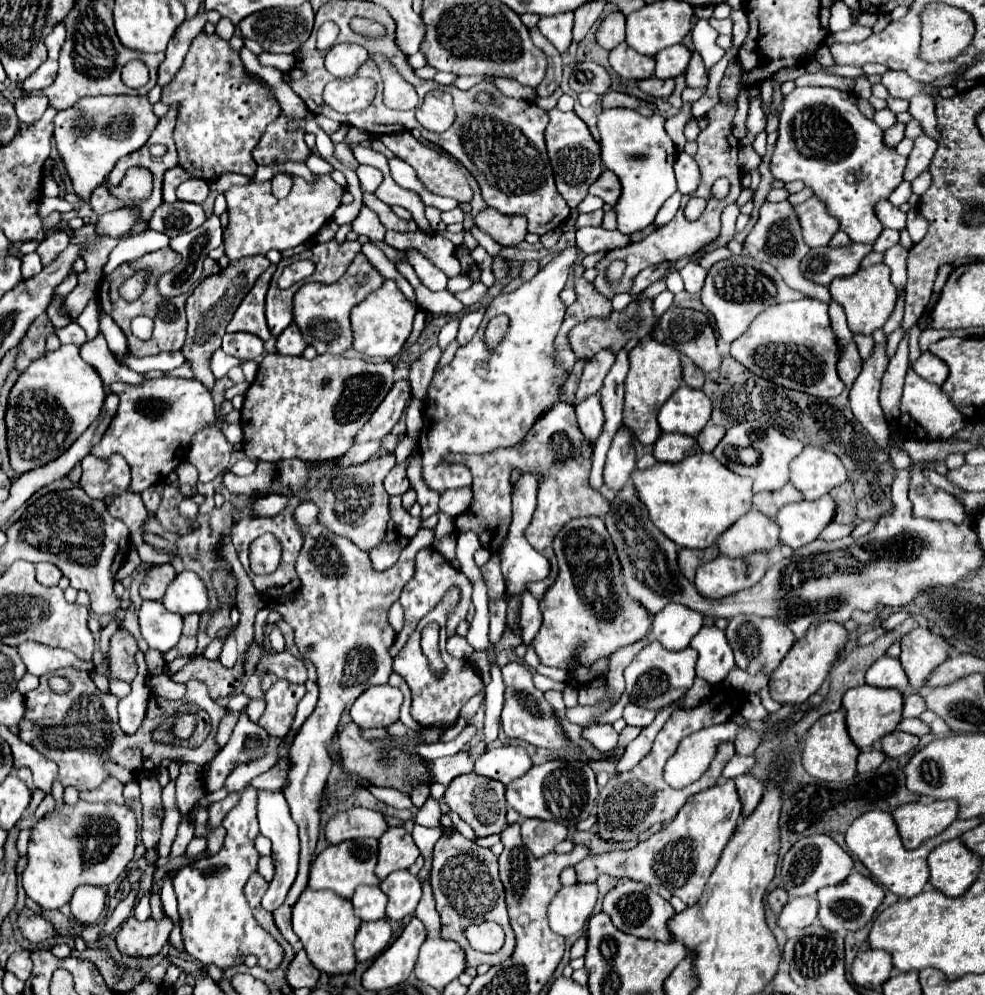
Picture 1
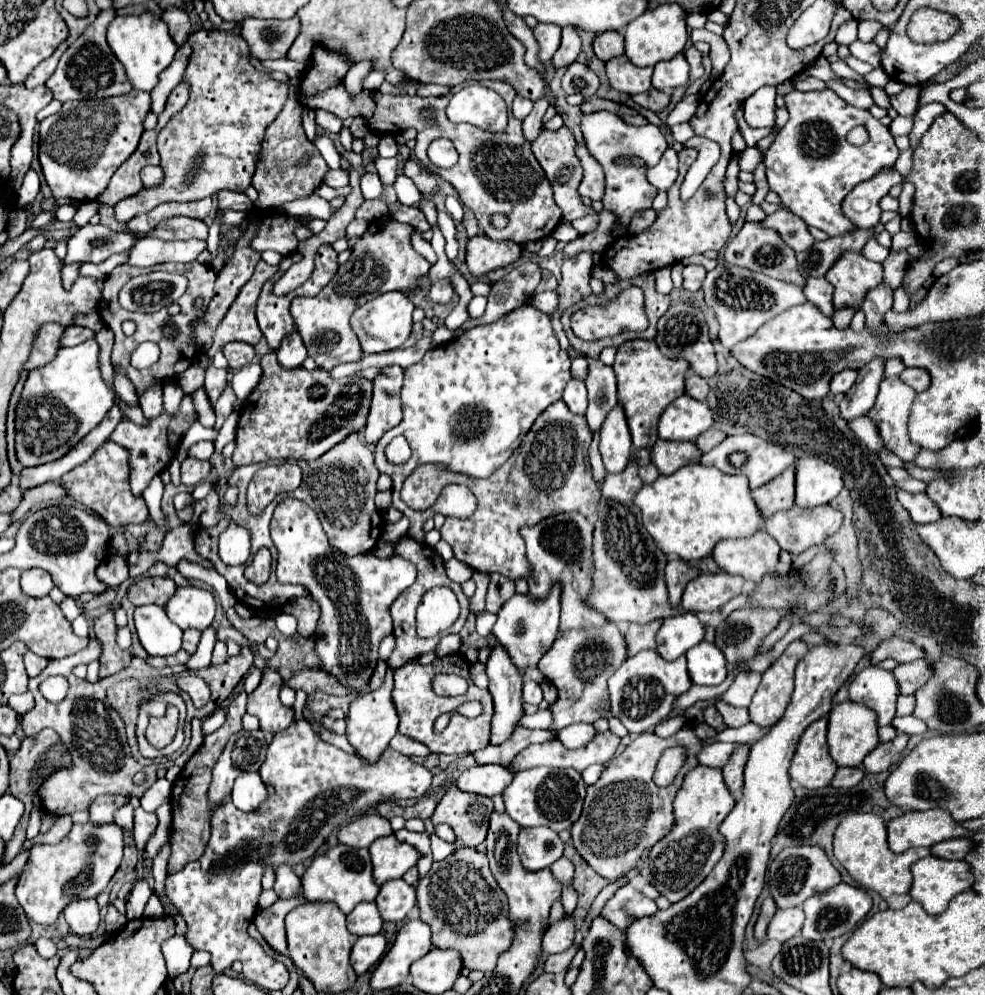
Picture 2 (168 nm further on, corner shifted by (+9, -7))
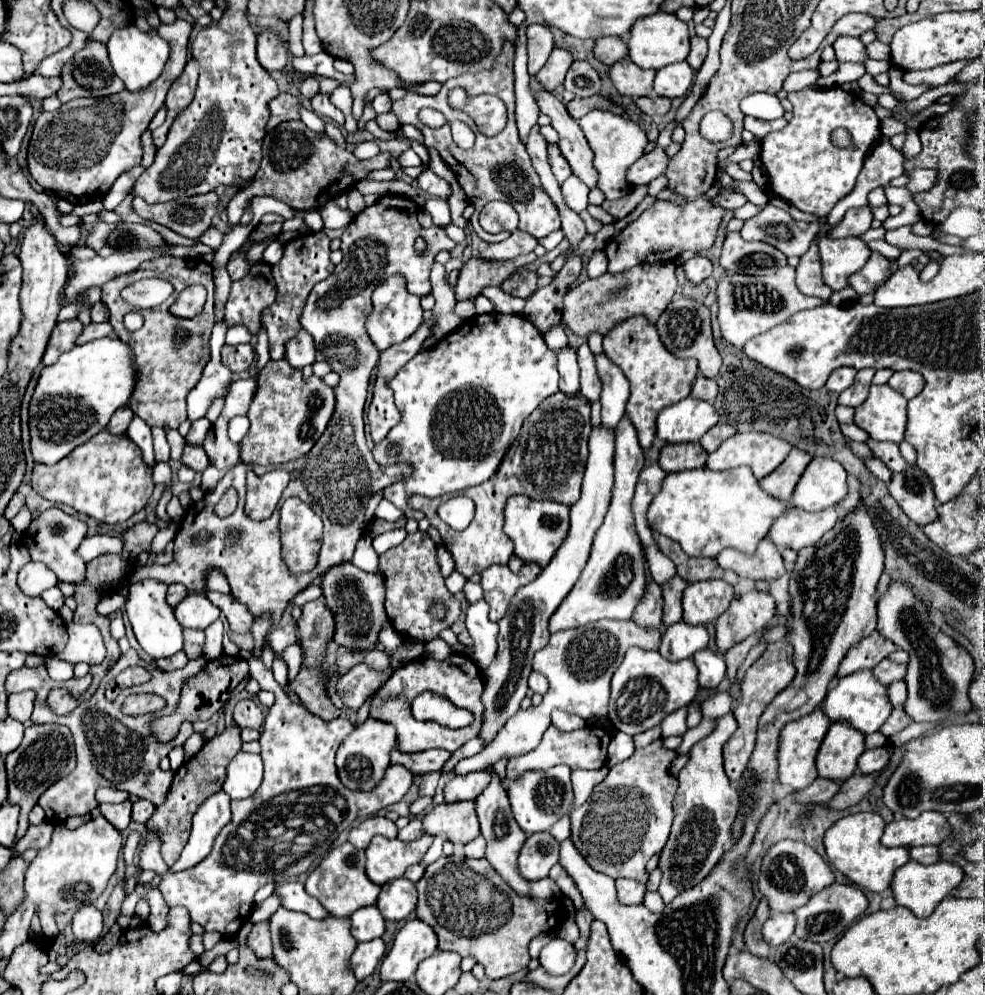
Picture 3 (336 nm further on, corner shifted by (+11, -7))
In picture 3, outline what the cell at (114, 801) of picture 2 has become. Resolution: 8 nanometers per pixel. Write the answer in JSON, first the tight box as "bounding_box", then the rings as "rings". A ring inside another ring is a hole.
{"bounding_box":[99,800,131,832],"rings":[[[129,800],[119,802],[119,804],[101,804],[99,810],[119,832],[125,830],[131,822],[131,802]]]}

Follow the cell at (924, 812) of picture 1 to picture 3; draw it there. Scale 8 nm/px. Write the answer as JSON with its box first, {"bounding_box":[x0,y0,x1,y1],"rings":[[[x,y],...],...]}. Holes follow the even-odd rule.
{"bounding_box":[883,812,951,846],"rings":[[[923,812],[919,818],[899,818],[885,826],[883,846],[939,846],[951,834],[951,826],[941,812]]]}

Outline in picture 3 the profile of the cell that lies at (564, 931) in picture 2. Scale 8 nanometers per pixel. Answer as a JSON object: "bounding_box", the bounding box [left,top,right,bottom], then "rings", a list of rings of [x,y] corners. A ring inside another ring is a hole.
{"bounding_box":[539,938,577,976],"rings":[[[553,938],[553,940],[549,940],[547,946],[543,946],[539,962],[547,974],[561,976],[573,968],[575,956],[577,956],[577,952],[575,952],[573,944],[569,944],[567,940],[561,940],[561,938]]]}

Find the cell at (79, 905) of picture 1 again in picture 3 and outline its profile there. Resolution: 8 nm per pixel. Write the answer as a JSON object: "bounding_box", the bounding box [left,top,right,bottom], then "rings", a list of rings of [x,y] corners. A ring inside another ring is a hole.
{"bounding_box":[73,906,103,942],"rings":[[[83,906],[73,916],[73,934],[81,942],[97,942],[103,932],[103,914],[95,906]]]}

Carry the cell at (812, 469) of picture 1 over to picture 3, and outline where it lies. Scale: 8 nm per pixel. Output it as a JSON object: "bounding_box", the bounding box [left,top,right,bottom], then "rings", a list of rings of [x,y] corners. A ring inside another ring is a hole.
{"bounding_box":[791,458,847,512],"rings":[[[813,458],[791,496],[797,508],[819,512],[839,504],[847,494],[847,472],[831,458]]]}

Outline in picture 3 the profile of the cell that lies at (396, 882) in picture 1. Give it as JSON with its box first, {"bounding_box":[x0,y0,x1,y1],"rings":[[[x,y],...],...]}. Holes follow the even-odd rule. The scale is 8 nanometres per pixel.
{"bounding_box":[377,878,417,920],"rings":[[[407,878],[391,880],[381,886],[381,894],[377,900],[377,908],[381,910],[385,920],[405,920],[415,912],[417,906],[417,890],[415,884]]]}

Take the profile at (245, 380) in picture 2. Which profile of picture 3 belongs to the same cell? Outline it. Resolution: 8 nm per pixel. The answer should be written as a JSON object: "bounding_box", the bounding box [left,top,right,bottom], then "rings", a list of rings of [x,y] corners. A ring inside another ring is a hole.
{"bounding_box":[255,326,269,370],"rings":[[[261,326],[259,332],[257,332],[257,346],[255,346],[255,352],[257,352],[257,366],[259,370],[269,362],[269,348],[267,348],[267,332],[265,328]]]}

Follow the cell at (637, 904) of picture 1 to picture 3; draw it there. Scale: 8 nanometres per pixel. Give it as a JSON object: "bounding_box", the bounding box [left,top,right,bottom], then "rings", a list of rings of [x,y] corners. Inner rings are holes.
{"bounding_box":[617,878,645,904],"rings":[[[617,878],[617,900],[621,904],[641,904],[645,896],[645,884],[631,878]]]}

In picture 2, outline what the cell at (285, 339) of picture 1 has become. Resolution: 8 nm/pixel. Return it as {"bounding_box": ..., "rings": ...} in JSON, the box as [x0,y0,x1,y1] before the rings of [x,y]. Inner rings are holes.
{"bounding_box":[275,332,307,368],"rings":[[[297,332],[287,334],[281,340],[281,348],[277,348],[275,354],[283,368],[299,368],[303,364],[303,360],[307,358],[307,350],[305,350],[303,340]]]}

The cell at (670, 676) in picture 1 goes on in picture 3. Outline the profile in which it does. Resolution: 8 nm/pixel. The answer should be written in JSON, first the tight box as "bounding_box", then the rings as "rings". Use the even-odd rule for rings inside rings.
{"bounding_box":[609,648,699,736],"rings":[[[629,648],[621,666],[611,678],[611,698],[609,698],[609,722],[619,732],[635,736],[653,726],[659,726],[671,712],[689,704],[699,690],[697,666],[693,660],[669,662],[657,650]]]}

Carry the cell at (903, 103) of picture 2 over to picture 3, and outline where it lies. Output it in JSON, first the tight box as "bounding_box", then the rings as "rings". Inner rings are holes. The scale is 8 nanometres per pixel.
{"bounding_box":[859,74,891,94],"rings":[[[863,74],[863,76],[859,78],[859,86],[861,86],[861,90],[863,90],[863,92],[873,92],[873,94],[891,92],[889,88],[883,88],[883,86],[879,86],[879,84],[873,80],[873,76],[869,76],[869,74]]]}

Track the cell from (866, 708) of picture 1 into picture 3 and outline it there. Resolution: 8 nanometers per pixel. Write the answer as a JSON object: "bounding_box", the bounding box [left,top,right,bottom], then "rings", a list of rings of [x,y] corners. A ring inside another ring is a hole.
{"bounding_box":[815,724,865,780],"rings":[[[831,724],[815,758],[817,774],[825,780],[847,780],[855,774],[857,758],[865,750],[865,736],[845,724]]]}

